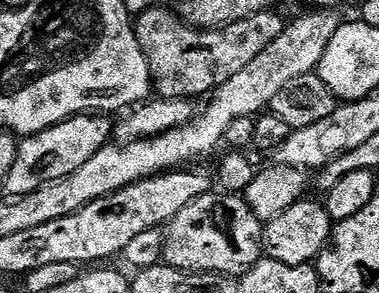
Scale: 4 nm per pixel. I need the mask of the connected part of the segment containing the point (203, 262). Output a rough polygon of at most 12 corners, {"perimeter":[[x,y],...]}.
{"perimeter":[[207,194],[167,223],[163,265],[243,276],[264,227],[241,195]]}

